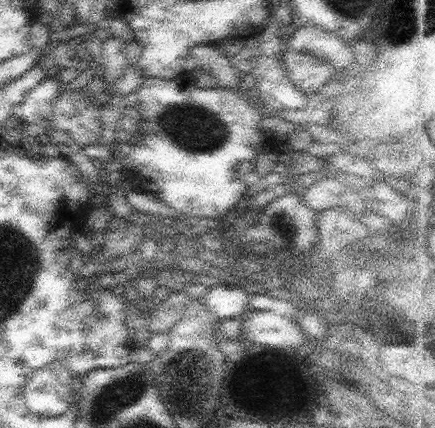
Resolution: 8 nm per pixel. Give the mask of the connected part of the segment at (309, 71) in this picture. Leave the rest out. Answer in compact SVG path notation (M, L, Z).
M287 48L283 53L283 62L289 78L304 93L318 91L334 73L330 73L328 62L309 54Z

